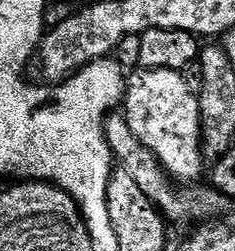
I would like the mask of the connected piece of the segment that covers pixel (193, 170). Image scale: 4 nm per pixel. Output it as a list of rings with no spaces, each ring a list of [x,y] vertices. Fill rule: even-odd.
[[[140,68],[133,71],[126,80],[122,113],[135,138],[153,152],[173,181],[196,182],[206,172],[204,152],[200,149],[200,102],[193,85],[191,88],[184,78],[174,70]]]

